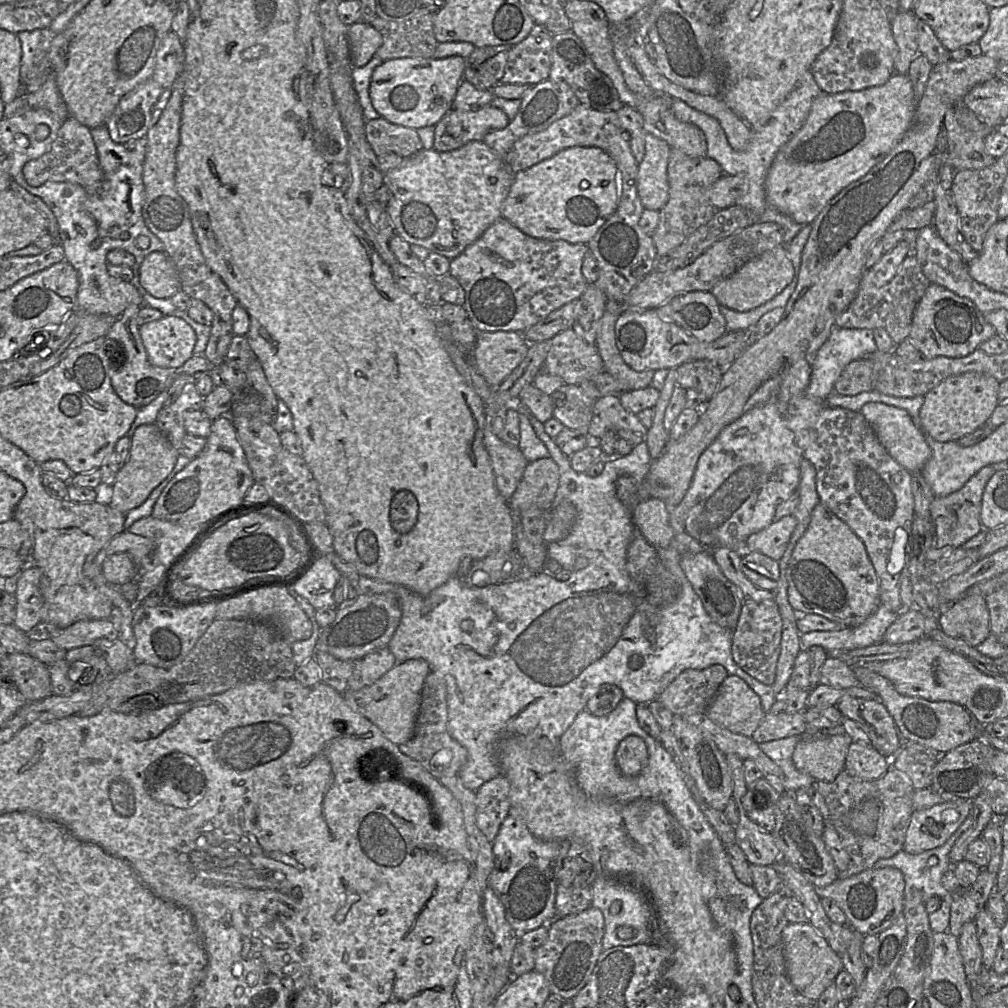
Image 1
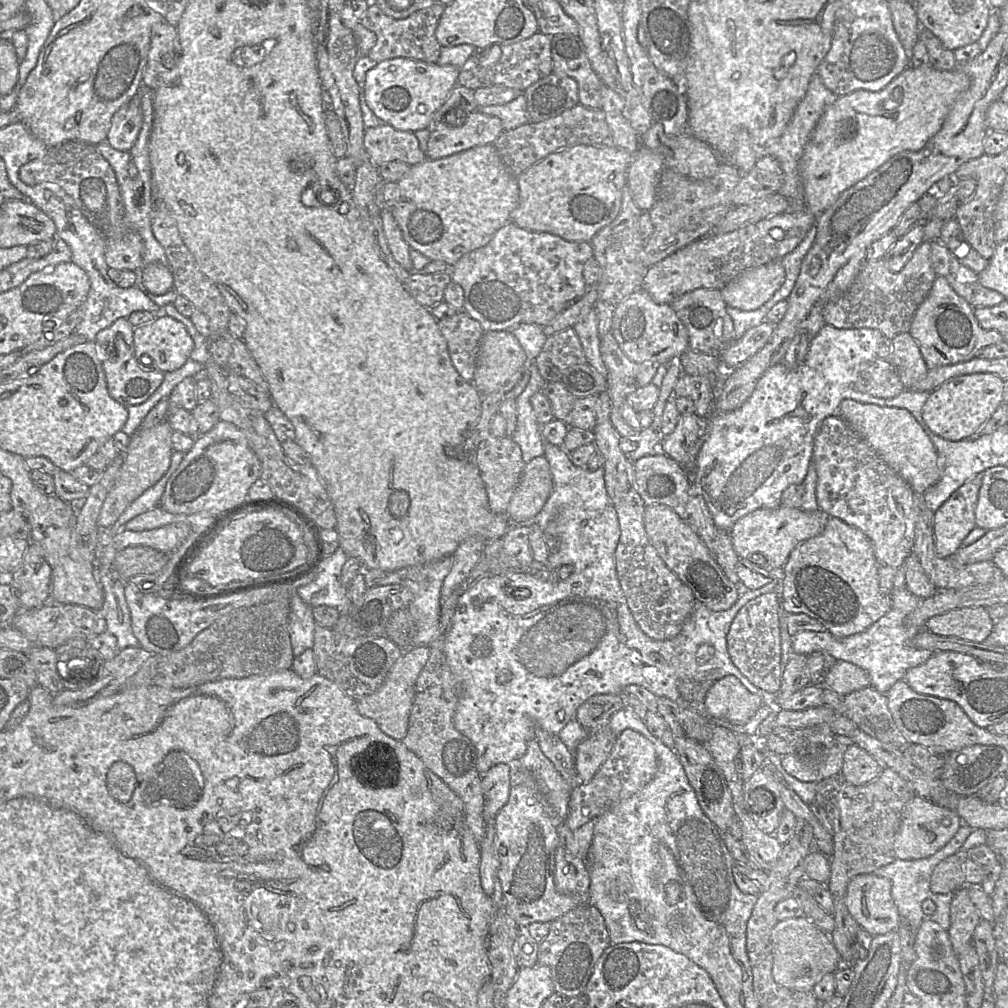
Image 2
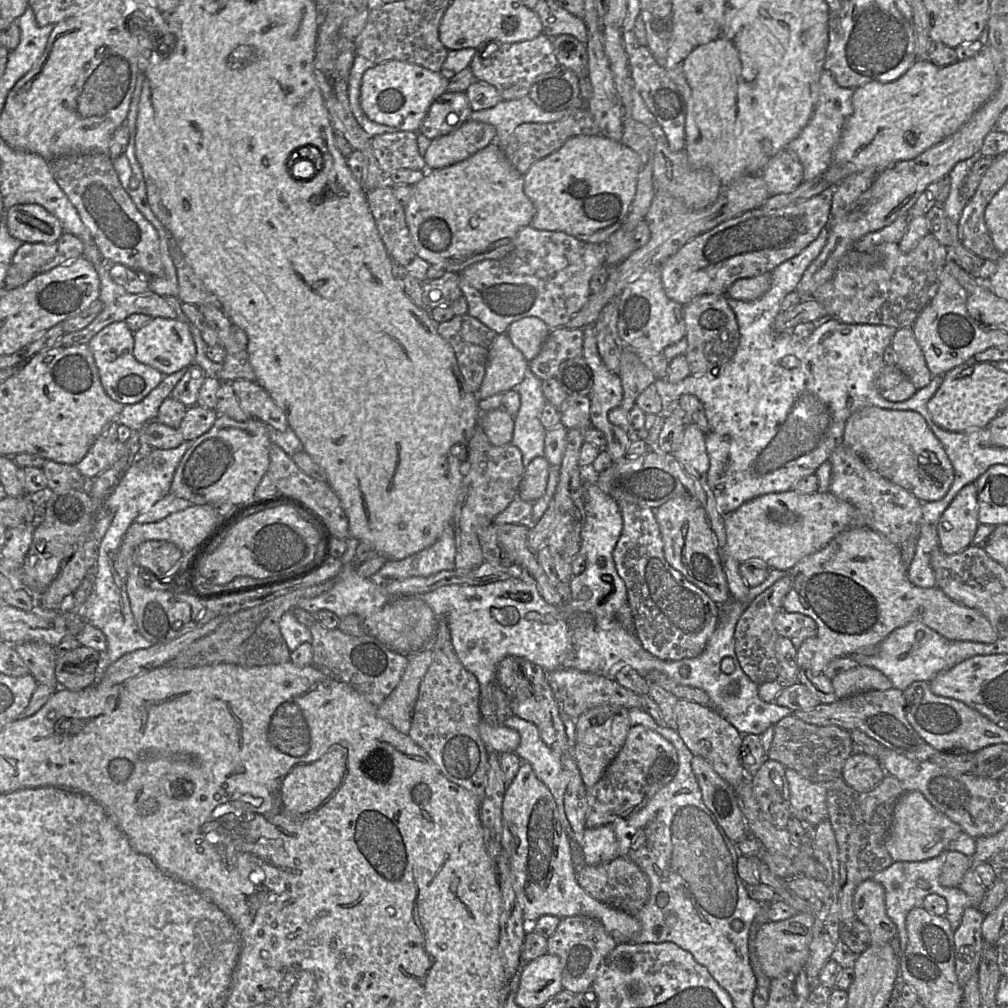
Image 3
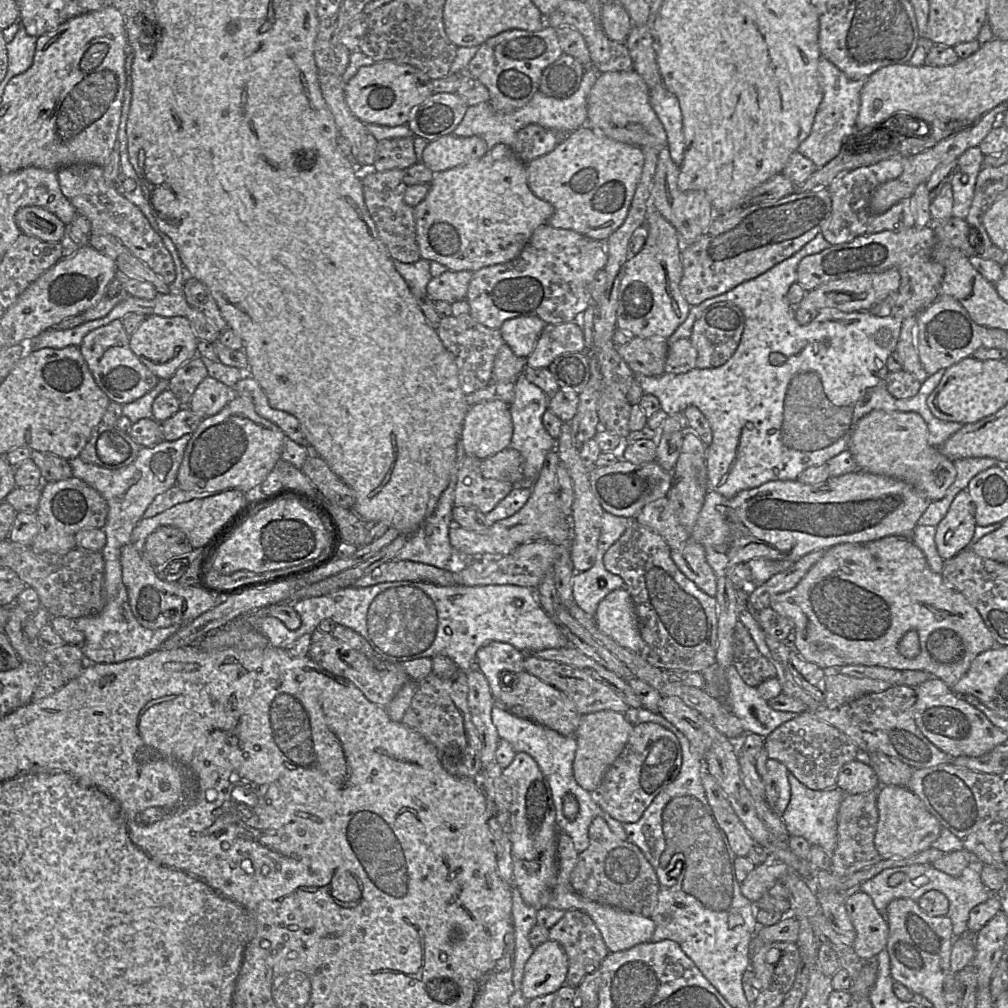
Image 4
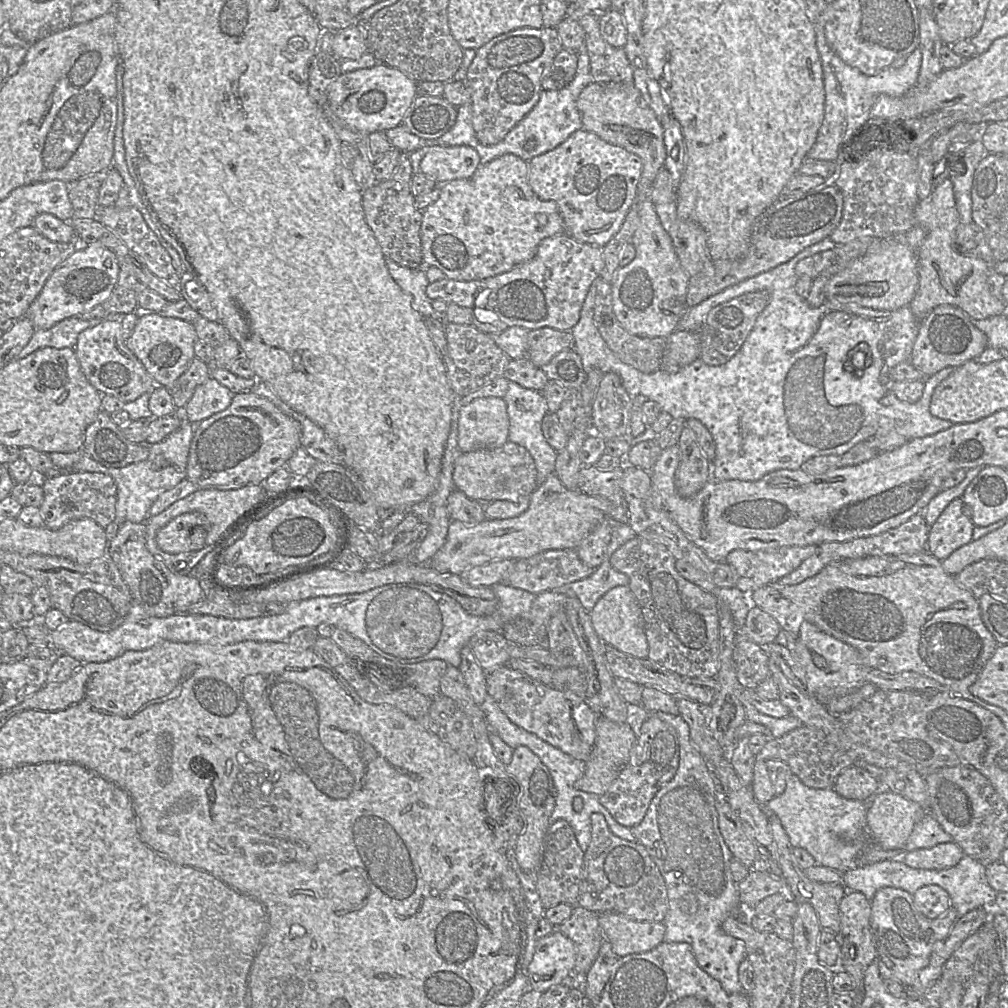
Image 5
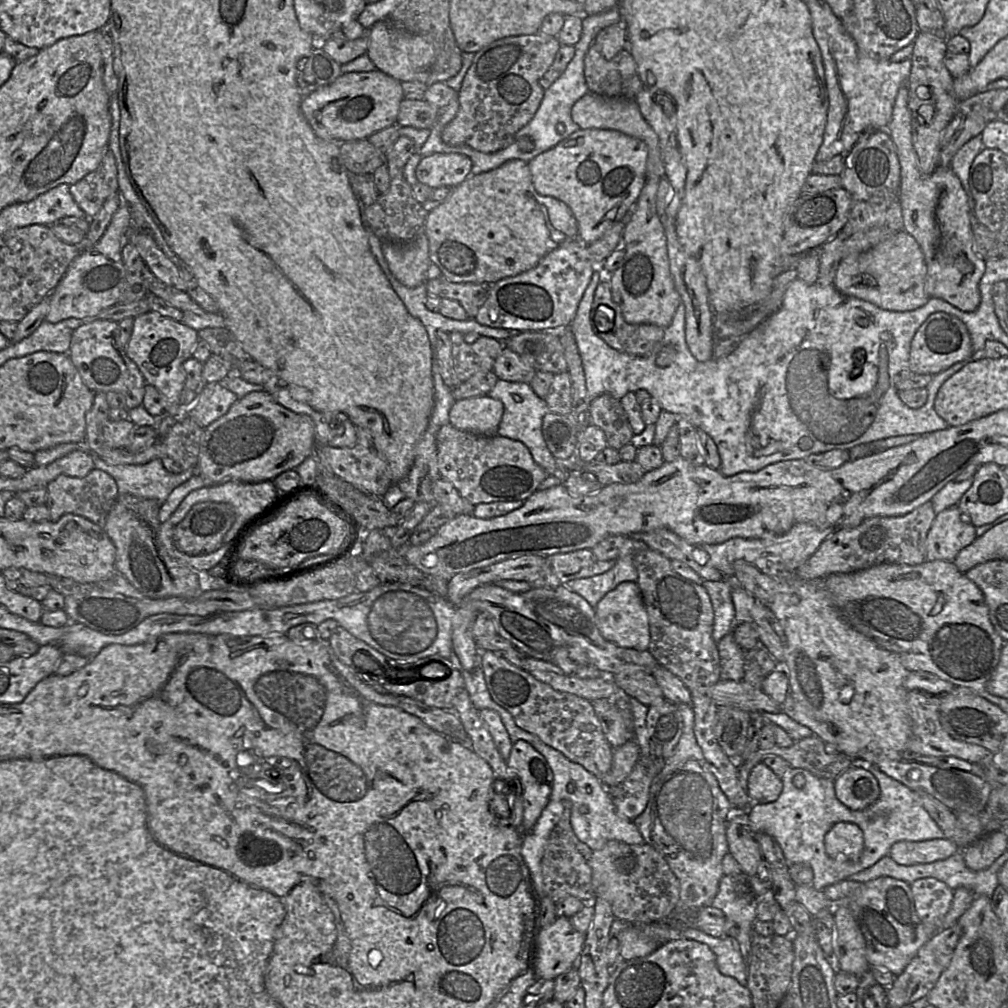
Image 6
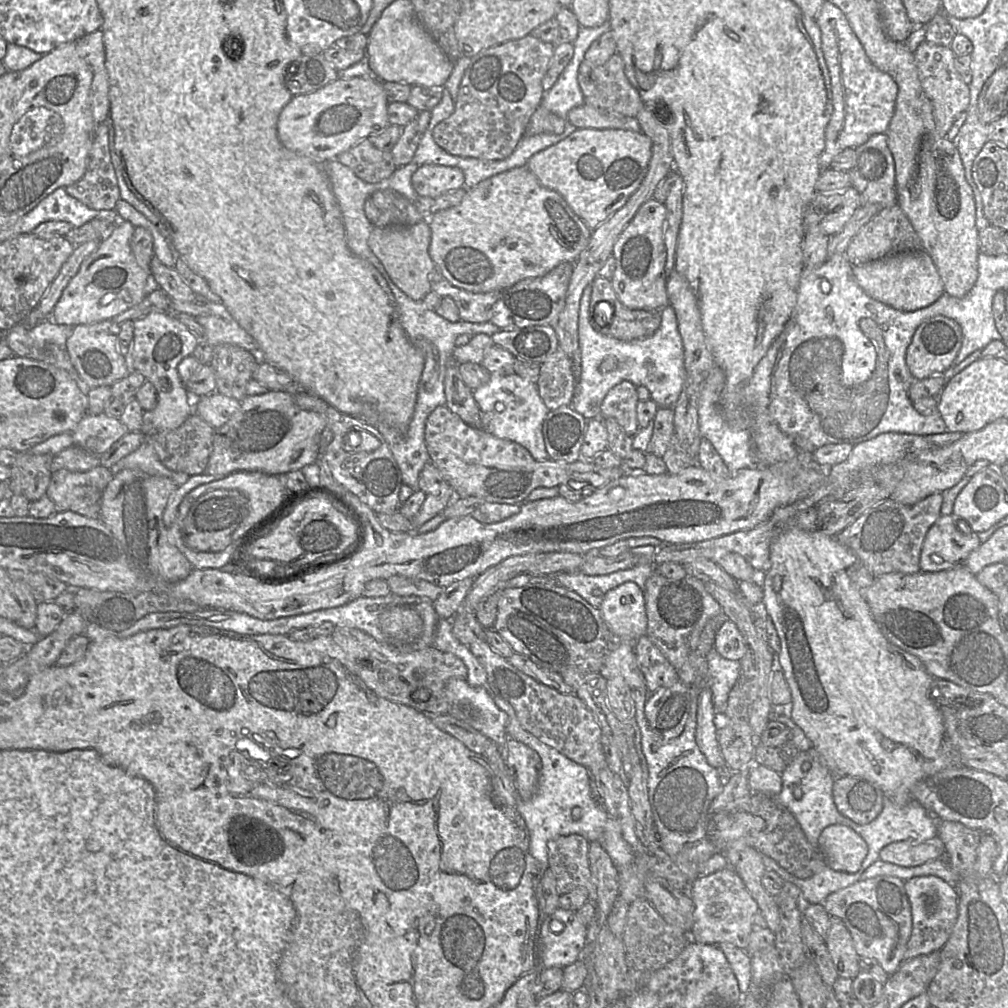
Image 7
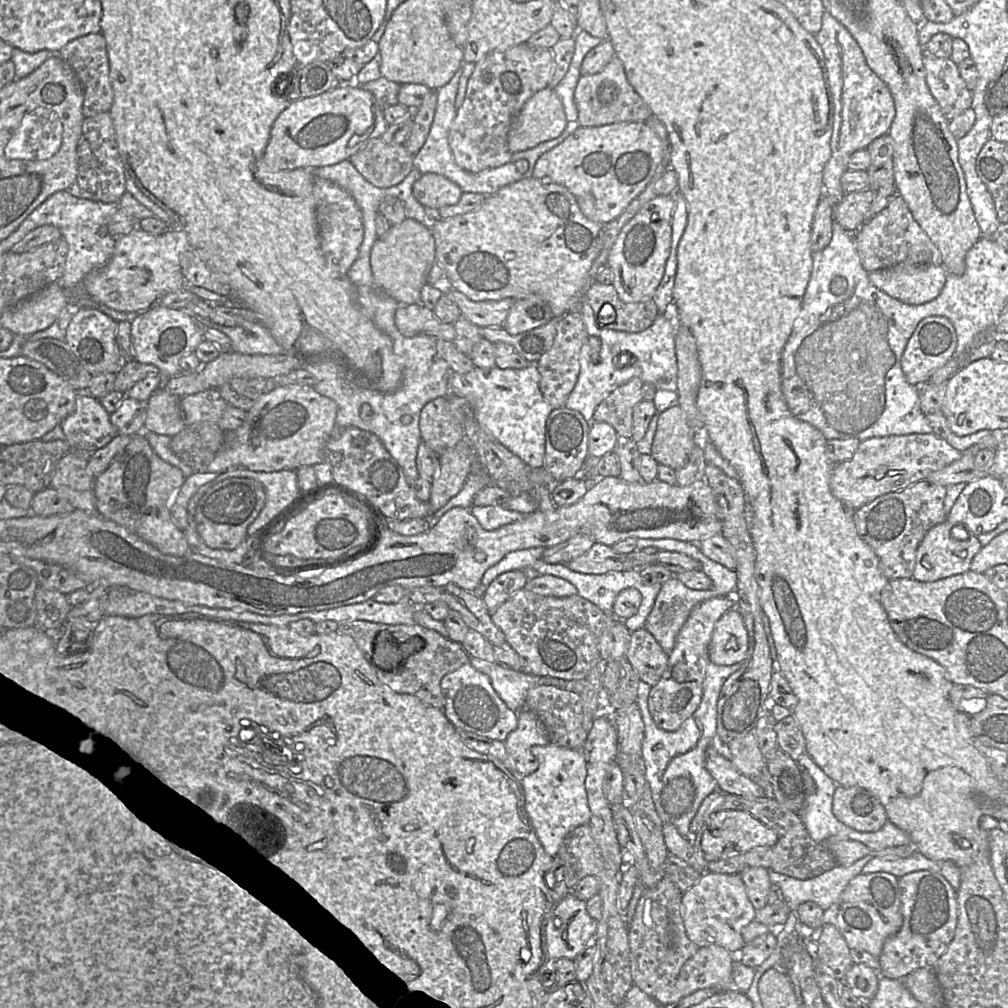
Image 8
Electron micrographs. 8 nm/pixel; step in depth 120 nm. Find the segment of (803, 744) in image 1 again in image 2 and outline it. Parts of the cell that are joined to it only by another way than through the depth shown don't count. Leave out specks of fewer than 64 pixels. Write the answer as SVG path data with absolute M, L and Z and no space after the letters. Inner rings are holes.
M834 744L816 754L784 755L781 764L787 773L798 780L818 783L841 773L843 756L847 747Z

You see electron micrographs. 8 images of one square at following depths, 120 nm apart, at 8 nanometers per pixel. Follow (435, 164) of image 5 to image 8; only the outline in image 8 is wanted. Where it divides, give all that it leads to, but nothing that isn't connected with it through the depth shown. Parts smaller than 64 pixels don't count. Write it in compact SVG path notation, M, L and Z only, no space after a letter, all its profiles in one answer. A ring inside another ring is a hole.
M436 173L421 174L412 186L412 194L420 204L437 210L456 204L462 193L456 183Z

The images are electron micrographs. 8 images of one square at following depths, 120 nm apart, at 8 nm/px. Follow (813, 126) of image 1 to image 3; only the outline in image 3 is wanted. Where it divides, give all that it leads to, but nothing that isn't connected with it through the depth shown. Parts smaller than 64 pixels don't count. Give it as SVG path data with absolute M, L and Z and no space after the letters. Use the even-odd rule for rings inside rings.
M984 45L972 58L948 66L937 66L927 58L916 59L897 80L869 82L854 90L853 113L847 119L840 141L833 152L832 163L852 163L857 172L883 170L897 162L911 160L931 148L931 143L943 135L952 135L974 113L993 97L999 86L1002 56L993 46Z

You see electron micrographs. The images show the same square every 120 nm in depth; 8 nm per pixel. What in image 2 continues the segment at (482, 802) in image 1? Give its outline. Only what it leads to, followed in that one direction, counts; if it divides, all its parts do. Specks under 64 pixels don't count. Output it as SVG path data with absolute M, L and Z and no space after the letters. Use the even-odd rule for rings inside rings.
M500 763L490 768L482 777L485 796L483 817L486 823L494 821L509 799L513 768L513 764Z

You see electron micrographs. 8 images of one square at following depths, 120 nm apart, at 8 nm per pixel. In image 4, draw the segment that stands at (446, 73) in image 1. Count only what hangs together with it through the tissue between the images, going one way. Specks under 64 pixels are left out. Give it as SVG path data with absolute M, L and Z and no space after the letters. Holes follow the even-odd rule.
M393 61L375 62L362 66L345 85L345 99L352 113L365 124L388 127L407 125L411 111L432 93L432 79L423 71Z

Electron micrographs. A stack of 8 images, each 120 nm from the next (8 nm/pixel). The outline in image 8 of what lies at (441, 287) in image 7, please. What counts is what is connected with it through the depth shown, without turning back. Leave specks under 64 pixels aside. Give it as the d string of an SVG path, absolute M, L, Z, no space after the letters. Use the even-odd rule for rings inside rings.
M447 288L446 293L458 306L461 315L480 327L504 327L510 308L515 303L512 298L493 301L472 301L463 293Z

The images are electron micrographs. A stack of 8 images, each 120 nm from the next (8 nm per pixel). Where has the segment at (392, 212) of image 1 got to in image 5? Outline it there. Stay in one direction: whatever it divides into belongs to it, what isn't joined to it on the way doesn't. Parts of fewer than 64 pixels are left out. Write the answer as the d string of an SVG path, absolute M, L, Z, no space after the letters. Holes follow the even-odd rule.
M504 154L481 164L469 179L438 184L441 185L439 198L423 211L421 240L424 267L436 266L449 279L484 280L531 260L543 239L565 233L558 204L540 199L532 190L528 162L516 155Z

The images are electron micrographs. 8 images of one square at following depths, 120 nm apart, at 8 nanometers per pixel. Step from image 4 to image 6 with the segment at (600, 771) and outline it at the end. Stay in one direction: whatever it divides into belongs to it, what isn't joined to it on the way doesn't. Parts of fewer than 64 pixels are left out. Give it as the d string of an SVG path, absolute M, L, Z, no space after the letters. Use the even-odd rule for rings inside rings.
M633 738L620 747L613 748L610 771L602 778L605 787L615 787L631 773L640 756L640 747Z

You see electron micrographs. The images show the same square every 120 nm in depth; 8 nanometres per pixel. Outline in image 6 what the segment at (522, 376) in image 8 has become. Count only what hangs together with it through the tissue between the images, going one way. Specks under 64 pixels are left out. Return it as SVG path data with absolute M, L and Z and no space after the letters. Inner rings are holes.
M499 380L488 393L491 398L504 404L504 414L499 424L497 435L522 442L531 452L534 461L550 476L559 472L561 463L553 456L542 433L544 416L550 412L544 399L540 398L529 383Z

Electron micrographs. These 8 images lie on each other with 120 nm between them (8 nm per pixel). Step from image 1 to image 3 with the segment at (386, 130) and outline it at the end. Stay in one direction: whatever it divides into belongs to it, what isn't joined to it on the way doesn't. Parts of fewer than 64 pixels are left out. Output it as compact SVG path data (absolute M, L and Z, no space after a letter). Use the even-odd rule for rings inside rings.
M398 130L372 138L375 158L385 173L399 169L428 170L419 152L417 132Z

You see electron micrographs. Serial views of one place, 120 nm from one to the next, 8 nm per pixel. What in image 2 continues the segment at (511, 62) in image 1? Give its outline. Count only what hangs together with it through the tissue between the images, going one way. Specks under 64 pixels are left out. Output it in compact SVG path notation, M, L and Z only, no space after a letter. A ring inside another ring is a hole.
M540 31L513 44L500 45L501 57L495 67L492 84L523 93L530 85L552 73L551 37Z

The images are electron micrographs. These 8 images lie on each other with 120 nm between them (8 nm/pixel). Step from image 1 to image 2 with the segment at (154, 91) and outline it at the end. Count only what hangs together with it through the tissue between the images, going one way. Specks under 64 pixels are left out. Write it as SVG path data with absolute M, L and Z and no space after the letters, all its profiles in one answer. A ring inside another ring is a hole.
M137 92L131 101L113 115L106 139L113 148L128 151L136 142L142 125L143 115Z

